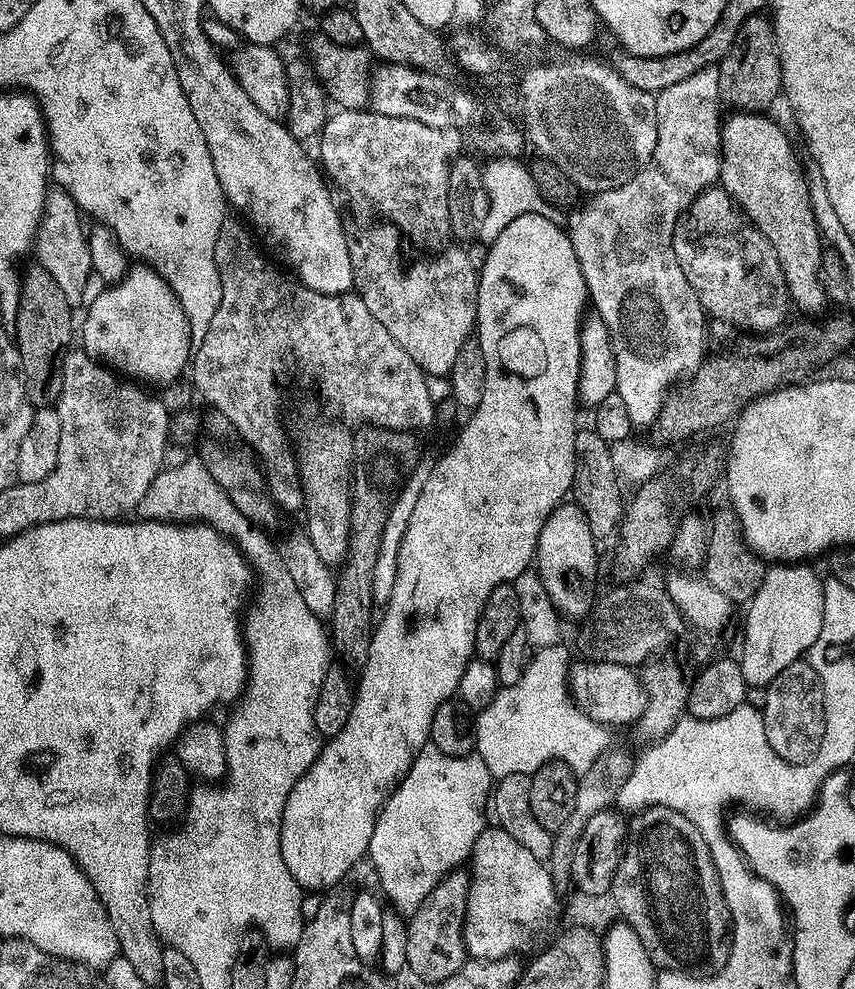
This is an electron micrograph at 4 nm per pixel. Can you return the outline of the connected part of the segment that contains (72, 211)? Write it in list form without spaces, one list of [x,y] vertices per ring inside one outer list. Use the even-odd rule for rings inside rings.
[[[59,190],[53,191],[45,205],[44,217],[40,221],[34,245],[34,253],[36,252],[37,258],[40,259],[37,260],[39,267],[44,268],[50,278],[54,278],[55,284],[62,289],[62,294],[66,294],[66,302],[74,306],[79,305],[79,300],[88,288],[88,279],[91,281],[94,276],[90,262],[90,246],[83,222],[85,223],[81,210],[74,198]]]

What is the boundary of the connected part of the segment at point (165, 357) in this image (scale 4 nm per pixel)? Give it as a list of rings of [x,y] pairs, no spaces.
[[[132,266],[122,281],[103,290],[93,298],[84,325],[79,325],[82,351],[132,382],[163,386],[181,379],[194,345],[186,314],[167,283],[149,267]]]

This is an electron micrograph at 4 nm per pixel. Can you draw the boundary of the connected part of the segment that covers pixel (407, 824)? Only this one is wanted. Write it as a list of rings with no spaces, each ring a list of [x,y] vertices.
[[[428,746],[416,755],[416,760],[400,783],[392,789],[376,816],[378,848],[380,844],[380,888],[387,903],[400,916],[413,916],[422,906],[426,894],[447,872],[457,869],[472,855],[476,839],[486,827],[486,809],[494,791],[494,777],[486,763],[477,754],[470,756],[447,756],[437,748]]]

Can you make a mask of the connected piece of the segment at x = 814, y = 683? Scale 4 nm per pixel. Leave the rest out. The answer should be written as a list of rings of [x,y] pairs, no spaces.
[[[801,658],[786,666],[765,687],[764,704],[760,708],[770,748],[792,765],[808,762],[818,752],[825,733],[824,686],[815,665],[806,661]]]

